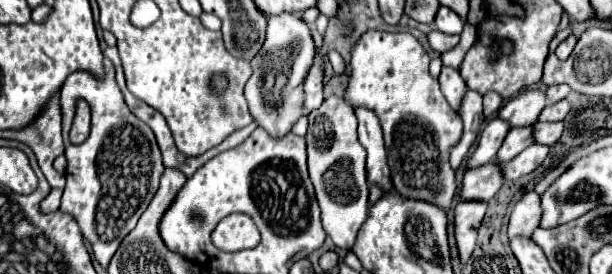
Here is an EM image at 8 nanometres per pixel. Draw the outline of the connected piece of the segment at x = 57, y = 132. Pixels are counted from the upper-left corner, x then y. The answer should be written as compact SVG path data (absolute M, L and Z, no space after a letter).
M56 96L56 100L52 100L52 108L48 108L48 112L44 112L44 116L36 120L36 124L28 128L24 136L20 136L20 142L30 146L32 152L36 154L38 166L52 188L62 188L66 183L64 173L56 172L52 168L54 158L64 154L60 124L62 124L62 116L60 116L60 104Z

